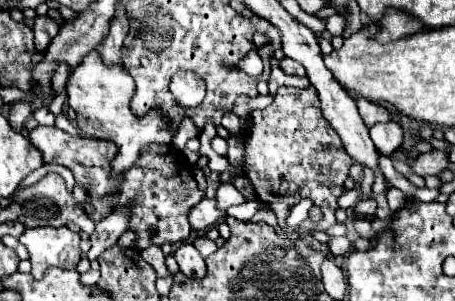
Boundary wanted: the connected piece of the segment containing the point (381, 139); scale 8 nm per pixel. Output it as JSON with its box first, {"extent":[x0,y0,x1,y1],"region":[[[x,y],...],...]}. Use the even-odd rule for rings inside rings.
{"extent":[370,121,402,155],"region":[[[394,121],[376,123],[370,127],[370,137],[382,155],[392,155],[402,145],[402,127]]]}

